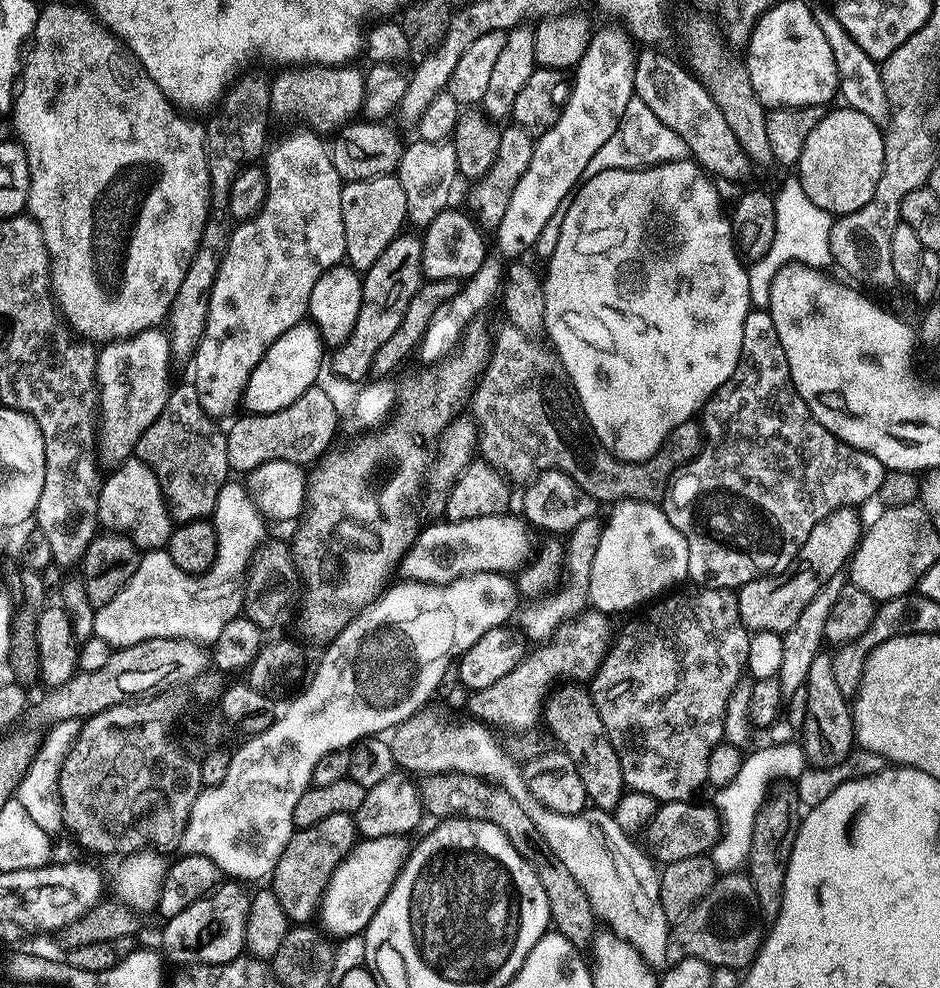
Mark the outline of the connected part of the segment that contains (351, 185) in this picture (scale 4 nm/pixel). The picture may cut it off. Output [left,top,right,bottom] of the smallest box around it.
[340,175,408,274]

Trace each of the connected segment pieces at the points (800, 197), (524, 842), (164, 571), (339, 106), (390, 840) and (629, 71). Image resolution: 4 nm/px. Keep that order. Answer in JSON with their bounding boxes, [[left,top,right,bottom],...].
[[747,174,834,310],[419,772,598,950],[93,482,266,650],[272,63,364,134],[318,836,409,937],[494,26,636,256]]

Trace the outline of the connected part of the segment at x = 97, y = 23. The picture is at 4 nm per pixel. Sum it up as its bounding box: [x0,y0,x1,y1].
[10,4,212,342]

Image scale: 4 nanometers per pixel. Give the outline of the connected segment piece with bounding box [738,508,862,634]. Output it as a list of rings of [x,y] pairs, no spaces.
[[[839,508],[834,510],[822,522],[810,530],[810,538],[800,544],[800,549],[790,566],[785,572],[777,572],[774,576],[761,576],[759,580],[751,580],[738,590],[738,610],[742,614],[742,622],[748,628],[749,633],[777,632],[786,633],[802,610],[810,606],[810,598],[834,578],[834,574],[841,572],[851,561],[853,553],[860,545],[862,537],[862,524],[860,528],[860,516],[856,508]]]

